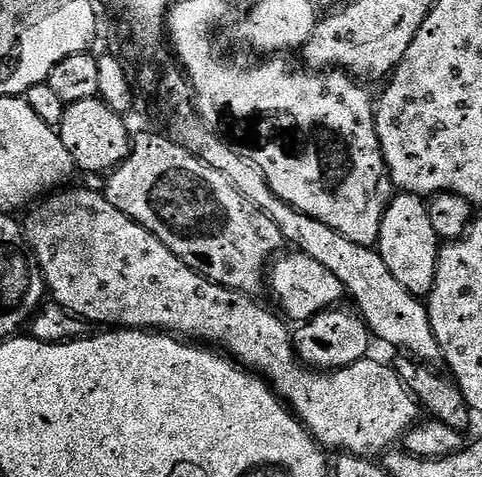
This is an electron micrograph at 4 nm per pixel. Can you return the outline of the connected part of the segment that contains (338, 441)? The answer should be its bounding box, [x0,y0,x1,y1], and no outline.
[24,188,419,457]

